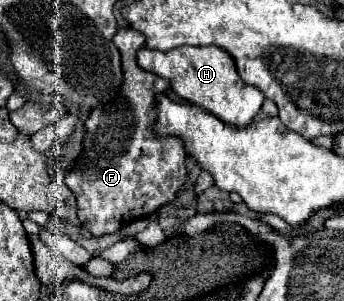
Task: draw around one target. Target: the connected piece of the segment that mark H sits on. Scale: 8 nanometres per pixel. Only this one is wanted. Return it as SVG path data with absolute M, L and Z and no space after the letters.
M180 46L168 52L142 48L136 54L136 62L142 70L166 78L180 98L204 108L206 112L212 112L226 124L246 126L262 108L264 94L238 76L232 56L218 46Z

